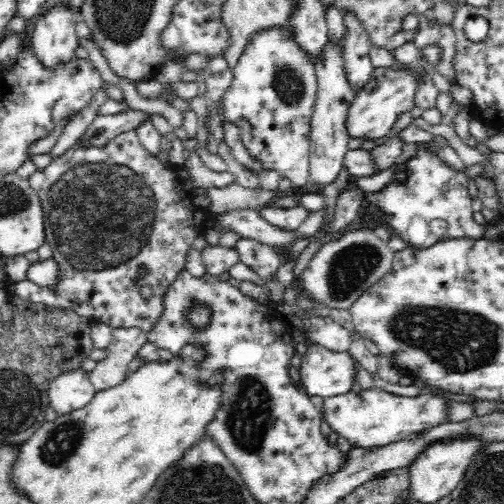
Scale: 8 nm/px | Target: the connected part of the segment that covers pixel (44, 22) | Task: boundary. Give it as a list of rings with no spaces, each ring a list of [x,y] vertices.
[[[58,6],[46,16],[34,19],[35,29],[30,40],[30,49],[42,67],[55,71],[76,58],[80,40],[74,30],[80,19],[73,10]]]

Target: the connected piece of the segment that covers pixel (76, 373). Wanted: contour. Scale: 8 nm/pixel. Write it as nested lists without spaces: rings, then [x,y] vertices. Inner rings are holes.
[[[79,367],[56,377],[48,389],[49,405],[56,410],[58,416],[86,406],[94,395],[89,372]]]

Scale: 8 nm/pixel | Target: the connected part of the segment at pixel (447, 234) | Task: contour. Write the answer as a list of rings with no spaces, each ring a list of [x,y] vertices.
[[[418,143],[418,151],[417,153],[410,158],[408,161],[400,165],[400,169],[396,170],[398,172],[399,170],[403,170],[406,173],[406,179],[404,182],[397,182],[394,180],[390,180],[389,183],[380,191],[373,192],[365,192],[365,200],[372,204],[372,206],[376,206],[380,212],[383,212],[384,216],[384,222],[390,226],[390,228],[394,229],[394,232],[396,232],[397,236],[402,238],[406,244],[412,249],[418,249],[418,250],[424,250],[429,249],[430,247],[433,247],[437,244],[437,242],[446,240],[446,239],[458,239],[458,238],[468,238],[472,241],[477,241],[478,239],[484,238],[484,232],[488,229],[487,225],[482,226],[481,224],[478,224],[475,221],[475,218],[473,217],[474,211],[472,211],[472,196],[468,193],[468,182],[470,182],[470,179],[466,177],[466,175],[462,172],[456,171],[453,168],[450,168],[448,165],[445,165],[444,163],[440,162],[440,159],[434,155],[434,153],[430,153],[430,151],[426,151],[426,148],[424,148],[423,144]]]

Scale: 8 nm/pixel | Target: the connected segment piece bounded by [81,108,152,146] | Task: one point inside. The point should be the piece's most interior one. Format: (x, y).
(104, 127)

